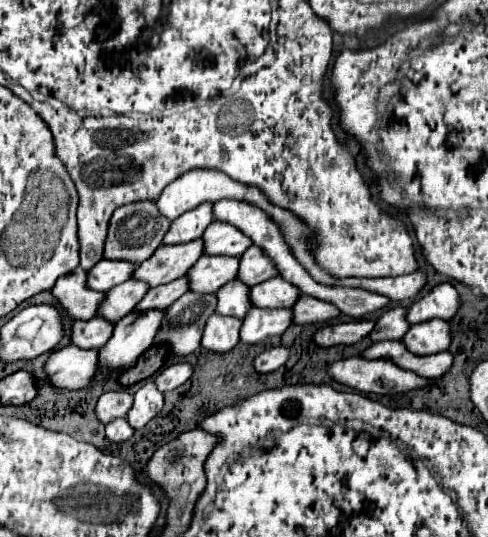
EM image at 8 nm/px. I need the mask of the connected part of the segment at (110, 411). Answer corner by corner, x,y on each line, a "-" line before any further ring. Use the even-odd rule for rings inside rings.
118,390
118,392
106,392
98,398
96,404
96,418
102,424
112,422
114,418
122,418
126,416
126,412
132,406
132,396
126,390

